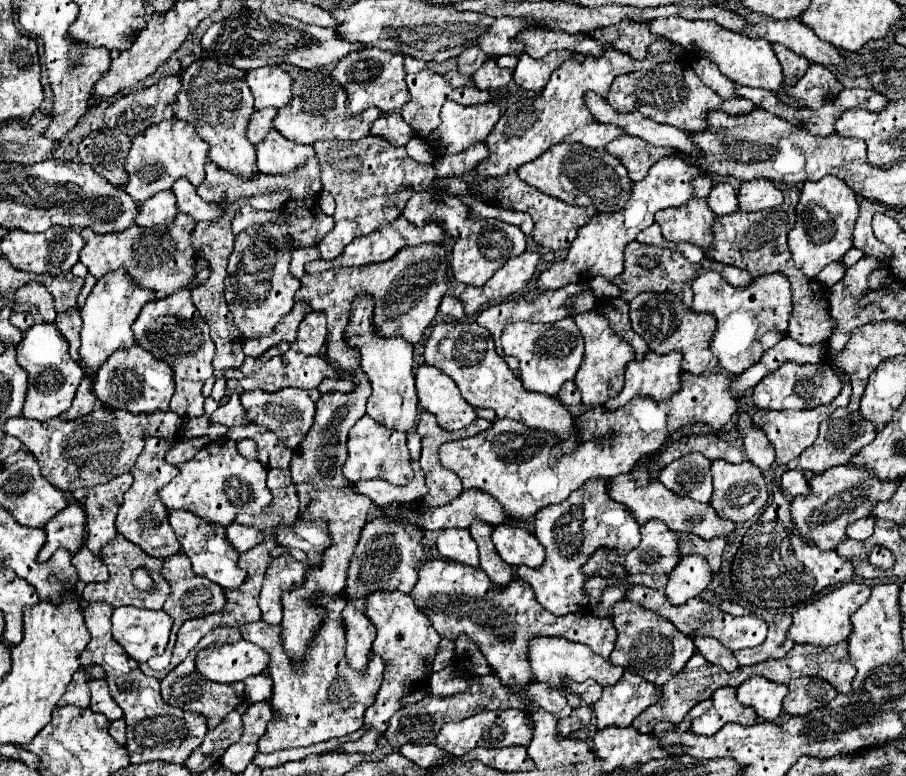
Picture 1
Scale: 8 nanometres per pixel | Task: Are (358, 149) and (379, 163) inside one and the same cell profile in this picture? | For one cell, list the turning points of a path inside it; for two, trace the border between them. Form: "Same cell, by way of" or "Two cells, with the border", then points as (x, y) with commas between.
Same cell, by way of (367, 159)

